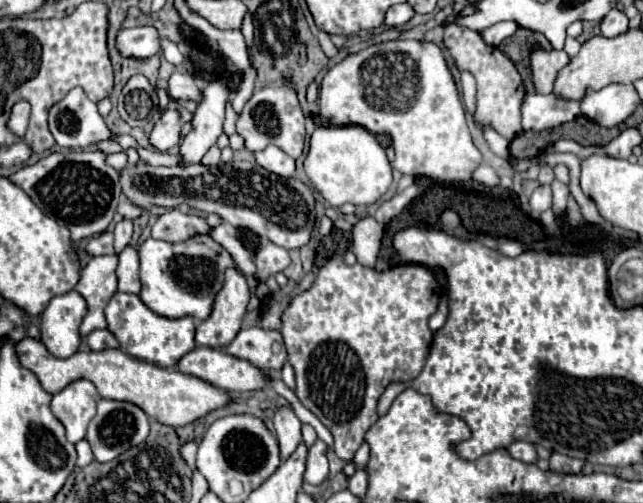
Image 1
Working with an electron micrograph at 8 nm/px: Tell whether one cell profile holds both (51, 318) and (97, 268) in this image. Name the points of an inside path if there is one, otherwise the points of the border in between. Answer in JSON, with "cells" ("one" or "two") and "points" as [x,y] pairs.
{"cells":"two","points":[[75,289],[83,296],[87,303],[87,315],[79,326],[80,335],[83,338]]}

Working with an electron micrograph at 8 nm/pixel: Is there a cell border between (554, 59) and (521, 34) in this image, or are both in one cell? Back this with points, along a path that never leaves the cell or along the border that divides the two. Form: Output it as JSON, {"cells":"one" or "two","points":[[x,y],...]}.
{"cells":"two","points":[[536,93],[535,85],[532,81],[529,54],[531,54],[534,45],[541,45],[541,48],[548,51],[552,49]]}

